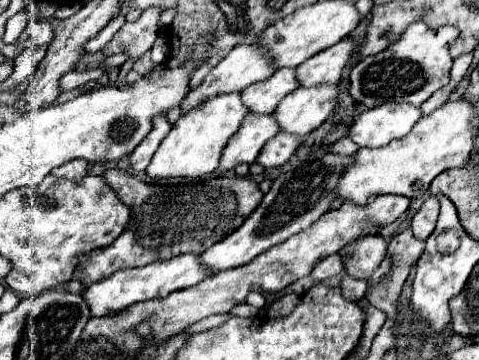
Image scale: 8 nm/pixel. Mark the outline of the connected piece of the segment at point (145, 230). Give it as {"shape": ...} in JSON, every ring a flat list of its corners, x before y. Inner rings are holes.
{"shape":[[115,168,115,170,107,170,103,174,103,178,115,190,115,194,129,206,131,220,129,220,127,228,123,230,123,234,113,244,81,256,83,268,75,276,87,284,99,282,101,278,107,278,107,274,113,274,115,270,121,270,121,268,143,266,143,264,149,264,155,260,169,260,169,258,175,258,175,256,187,254,187,252,203,254,209,246,213,246,221,238,229,236,237,226,241,226,241,222,257,208,257,204,263,198,257,182,251,176,231,176,231,178,219,176,219,178,211,178,211,180,185,182,185,184,177,184,177,186,161,186,161,184,147,184,147,182,135,178,135,174]]}

